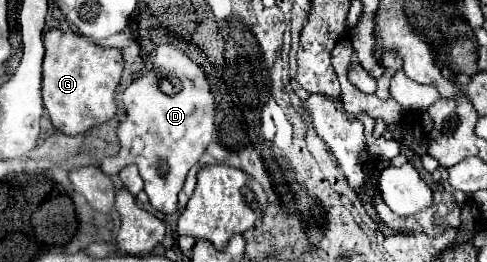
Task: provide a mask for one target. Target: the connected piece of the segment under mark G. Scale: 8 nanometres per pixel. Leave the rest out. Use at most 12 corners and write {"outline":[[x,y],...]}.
{"outline":[[43,34],[43,104],[69,136],[111,120],[123,52]]}

